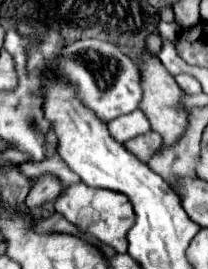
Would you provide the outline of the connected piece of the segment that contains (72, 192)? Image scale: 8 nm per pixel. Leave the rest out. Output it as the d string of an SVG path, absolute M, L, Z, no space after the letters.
M76 183L76 185L68 185L64 189L64 193L58 197L54 207L72 225L76 225L76 229L82 235L94 237L118 253L126 253L126 247L128 247L126 233L130 231L130 225L134 225L134 209L132 209L128 197L122 197L120 193L108 191L108 189L94 189L84 183Z

